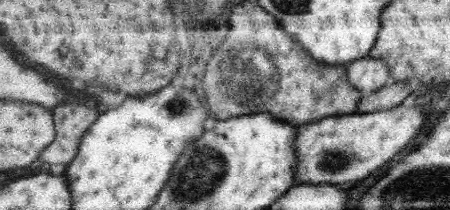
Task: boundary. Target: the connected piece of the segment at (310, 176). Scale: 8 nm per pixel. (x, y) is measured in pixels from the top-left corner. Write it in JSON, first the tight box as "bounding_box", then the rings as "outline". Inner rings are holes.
{"bounding_box":[295,101,431,183],"outline":[[[419,101],[415,105],[405,107],[402,104],[375,111],[373,113],[353,113],[345,116],[329,116],[322,120],[298,127],[295,137],[295,181],[297,183],[349,183],[359,181],[371,175],[375,169],[391,161],[401,153],[409,142],[417,137],[424,125],[424,120],[431,115],[429,105]]]}

